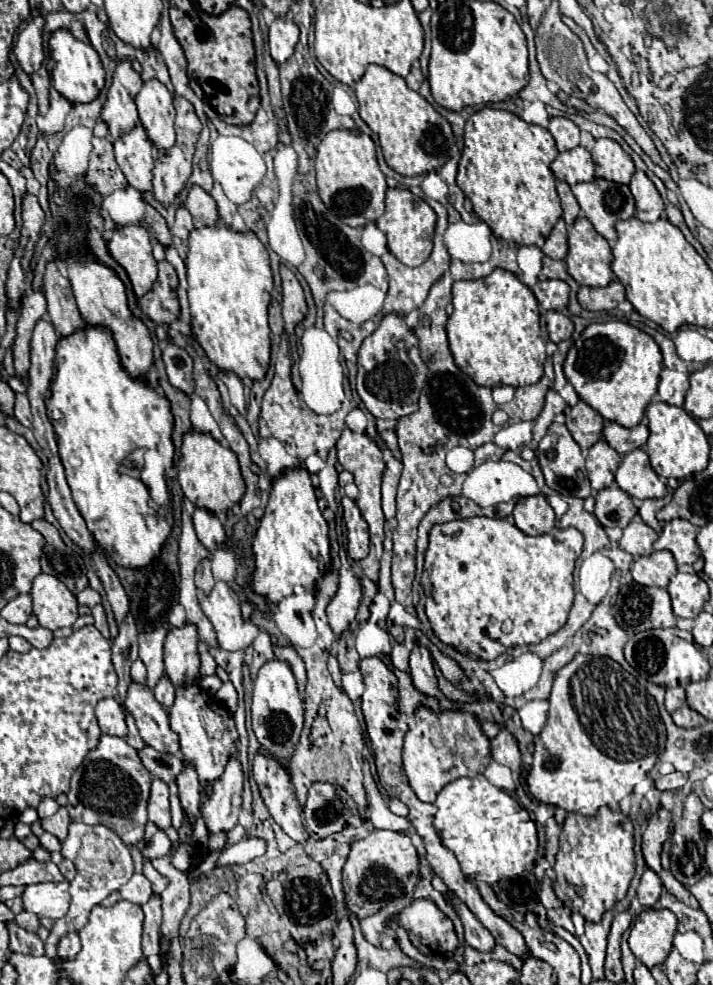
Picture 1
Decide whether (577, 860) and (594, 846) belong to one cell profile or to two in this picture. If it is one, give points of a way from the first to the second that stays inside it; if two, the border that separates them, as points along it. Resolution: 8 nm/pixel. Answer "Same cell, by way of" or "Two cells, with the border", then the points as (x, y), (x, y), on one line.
Same cell, by way of (574, 853)

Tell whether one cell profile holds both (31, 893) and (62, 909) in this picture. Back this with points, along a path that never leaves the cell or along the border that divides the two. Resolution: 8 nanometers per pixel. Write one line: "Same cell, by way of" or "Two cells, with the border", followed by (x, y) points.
Same cell, by way of (46, 900)

